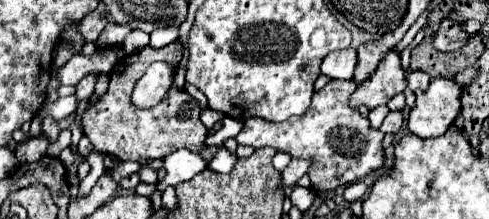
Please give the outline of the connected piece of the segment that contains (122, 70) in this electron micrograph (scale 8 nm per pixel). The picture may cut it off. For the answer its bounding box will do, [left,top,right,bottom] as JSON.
[82,41,208,163]

